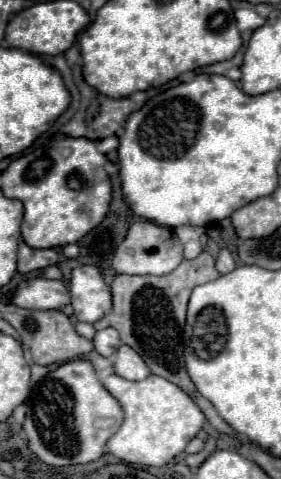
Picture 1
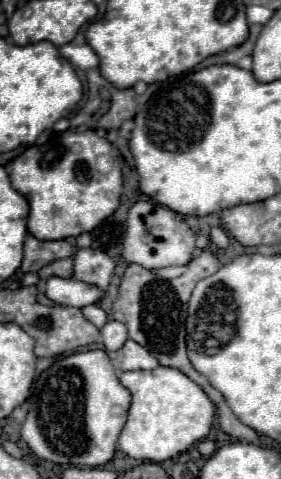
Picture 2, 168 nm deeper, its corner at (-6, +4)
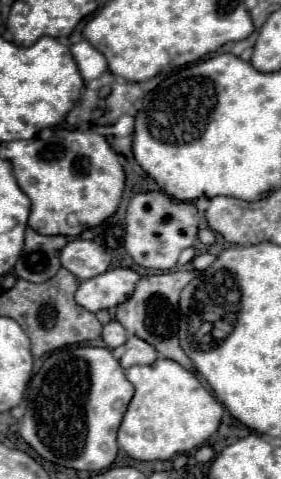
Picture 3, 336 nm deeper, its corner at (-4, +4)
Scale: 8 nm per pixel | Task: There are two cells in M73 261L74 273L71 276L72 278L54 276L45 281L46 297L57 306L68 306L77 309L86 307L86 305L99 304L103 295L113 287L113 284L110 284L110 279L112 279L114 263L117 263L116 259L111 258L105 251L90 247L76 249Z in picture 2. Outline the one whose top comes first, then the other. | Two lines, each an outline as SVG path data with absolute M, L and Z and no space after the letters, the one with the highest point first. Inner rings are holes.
M93 247L76 249L73 261L72 278L98 287L103 294L113 287L113 284L110 284L110 279L112 279L114 263L117 261L111 258L107 252L96 250Z
M50 277L45 281L46 297L57 306L81 309L86 305L99 304L103 292L94 285L74 278Z

